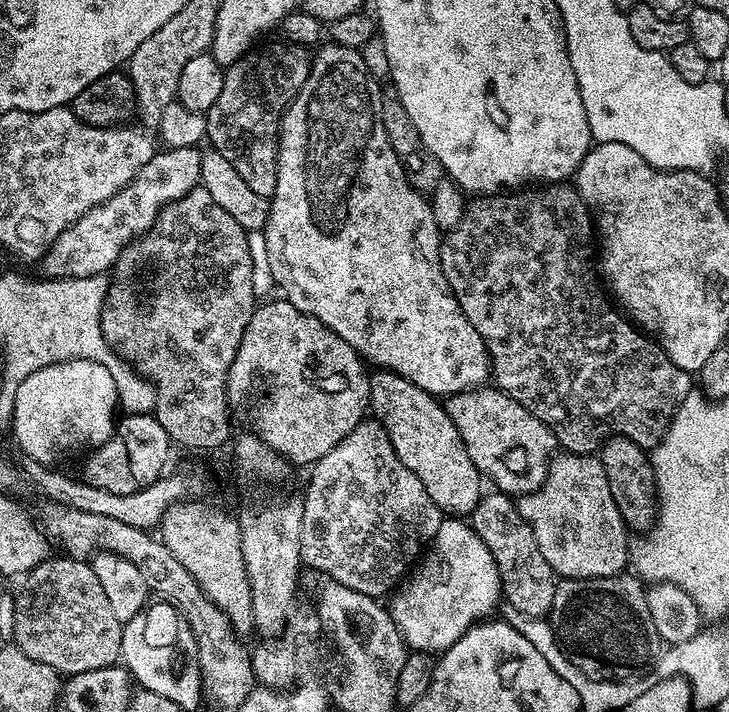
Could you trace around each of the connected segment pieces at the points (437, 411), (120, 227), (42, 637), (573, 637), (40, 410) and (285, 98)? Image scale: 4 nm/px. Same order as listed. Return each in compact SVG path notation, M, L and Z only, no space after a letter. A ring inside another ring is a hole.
M373 371L368 385L372 395L370 408L373 413L376 411L375 419L392 439L402 466L406 466L406 470L414 473L418 482L426 486L429 501L435 507L437 504L449 517L471 517L482 495L482 477L474 462L470 462L462 434L458 434L458 426L454 426L447 407L397 372Z
M176 147L157 151L150 162L146 162L146 166L137 171L136 179L122 190L118 190L118 194L111 196L105 204L94 206L86 214L82 214L82 218L75 220L73 224L68 225L67 230L60 233L60 237L48 247L42 257L43 275L48 278L63 278L65 276L82 278L83 276L99 276L107 273L115 265L127 244L152 229L152 223L156 221L157 214L165 205L177 202L190 189L199 185L201 158L201 151L197 147Z
M65 554L59 556L57 560L55 558L43 560L37 568L32 569L23 577L24 585L21 586L20 593L15 593L14 596L16 609L14 610L14 626L12 627L11 639L14 641L15 647L21 648L30 658L34 658L34 662L42 662L46 666L50 666L64 678L77 676L86 670L102 670L103 668L113 667L120 660L120 647L122 646L122 634L124 633L122 621L114 618L114 609L110 607L110 598L106 598L106 590L102 586L102 582L98 582L98 574L94 574L91 563L87 559L72 559Z
M635 574L589 580L561 579L554 590L550 613L550 623L559 649L592 679L622 680L643 673L652 667L662 651L662 641L654 626L654 618L650 618L647 602L645 581Z
M62 360L59 364L51 364L42 370L38 370L34 374L30 374L22 382L22 386L18 386L16 397L14 398L14 410L12 411L11 435L16 435L16 440L20 443L21 453L25 457L34 459L45 465L55 465L55 460L59 458L63 452L76 452L79 448L83 450L97 448L99 444L105 444L107 440L113 439L114 436L114 420L112 424L112 415L118 412L118 401L116 398L116 383L110 374L110 370L106 370L106 366L102 366L98 362L90 362L89 360Z
M279 43L268 44L265 48L253 47L243 58L227 65L222 82L222 94L218 94L218 102L214 102L214 106L210 106L206 114L208 117L207 143L234 166L246 185L250 186L251 191L267 198L272 197L276 189L280 119L306 82L310 67L310 52L305 45Z

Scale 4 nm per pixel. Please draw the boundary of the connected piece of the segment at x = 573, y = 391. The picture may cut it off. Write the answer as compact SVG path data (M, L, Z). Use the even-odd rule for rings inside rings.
M561 182L541 187L539 191L540 197L537 200L473 199L465 207L464 217L458 222L458 226L451 229L440 242L446 282L454 298L458 298L466 318L470 318L470 326L474 326L474 330L478 330L478 334L484 339L490 372L500 391L514 398L514 402L518 402L526 410L530 410L533 416L537 416L556 435L556 443L564 452L596 454L612 436L626 436L638 446L651 450L659 444L668 427L672 425L681 402L694 391L693 373L674 366L674 362L670 362L664 349L651 336L641 331L633 321L621 315L614 307L613 301L606 295L594 267L594 221L575 187L571 183Z

